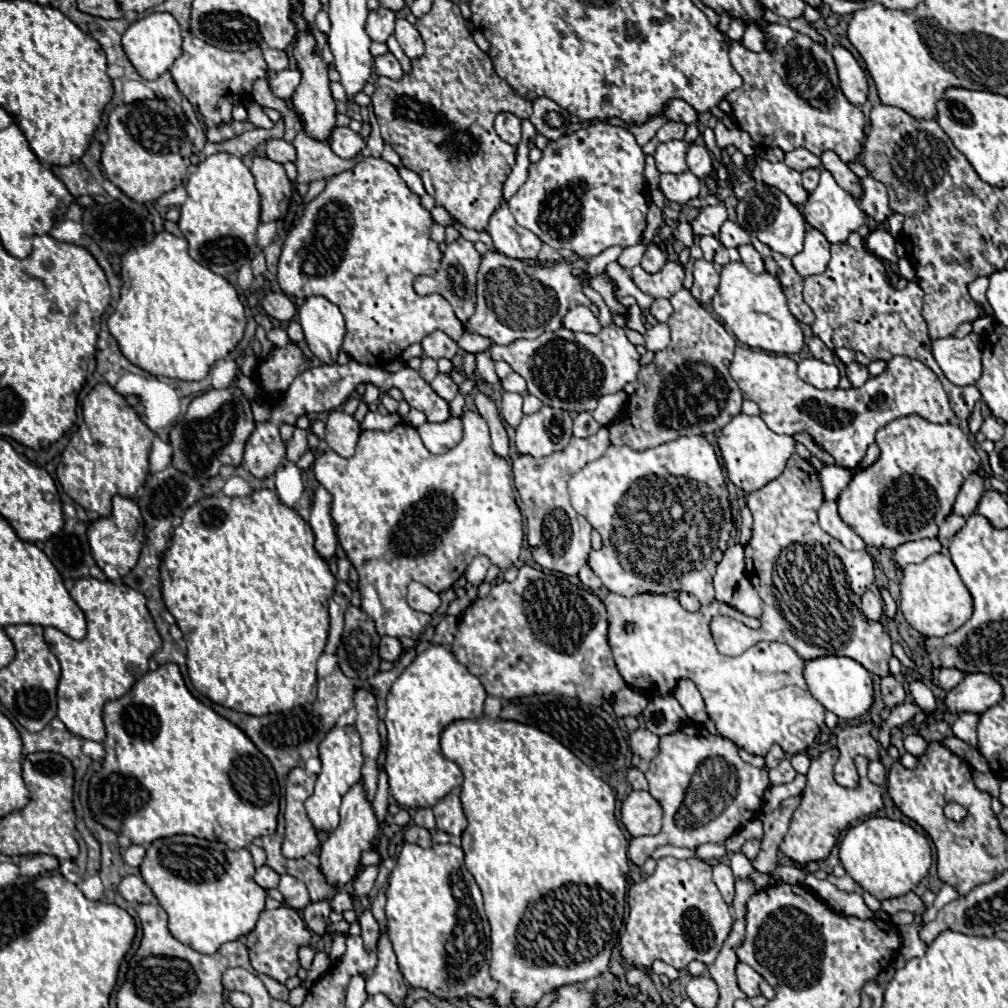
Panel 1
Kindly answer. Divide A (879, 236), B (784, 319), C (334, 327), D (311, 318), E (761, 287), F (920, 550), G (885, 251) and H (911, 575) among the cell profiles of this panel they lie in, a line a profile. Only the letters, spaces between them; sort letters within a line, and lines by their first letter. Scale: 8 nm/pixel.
A G
B E
C D
F
H

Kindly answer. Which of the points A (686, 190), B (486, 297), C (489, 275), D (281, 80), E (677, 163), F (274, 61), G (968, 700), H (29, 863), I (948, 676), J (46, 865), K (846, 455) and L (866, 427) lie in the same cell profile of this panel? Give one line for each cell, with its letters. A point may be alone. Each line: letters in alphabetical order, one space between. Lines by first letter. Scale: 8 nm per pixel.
A
B C
D
E
F
G
H J
I
K L

